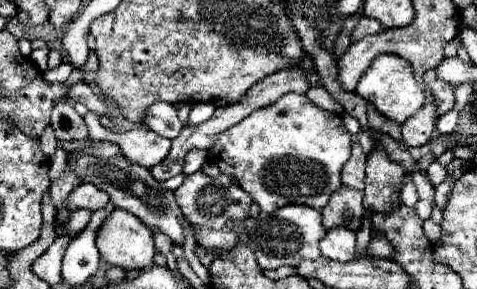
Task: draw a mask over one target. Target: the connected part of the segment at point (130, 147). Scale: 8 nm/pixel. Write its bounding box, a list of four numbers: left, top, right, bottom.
[107,127,171,169]

